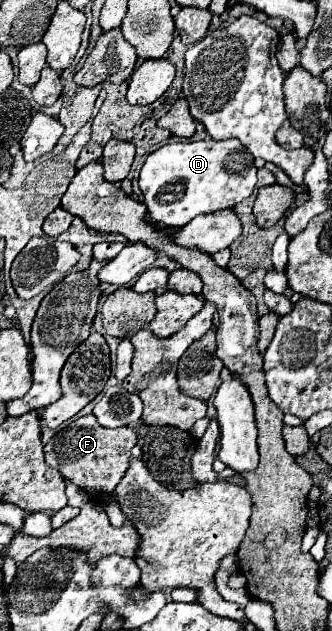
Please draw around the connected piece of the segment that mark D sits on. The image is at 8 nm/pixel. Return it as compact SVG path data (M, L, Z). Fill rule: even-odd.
M205 139L163 145L145 159L139 175L139 187L141 193L145 193L143 199L147 205L145 219L151 225L169 229L183 227L197 215L233 209L253 193L257 183L255 173L253 157L237 139Z

